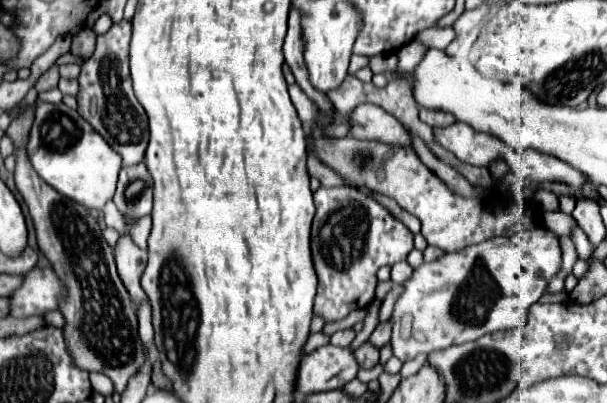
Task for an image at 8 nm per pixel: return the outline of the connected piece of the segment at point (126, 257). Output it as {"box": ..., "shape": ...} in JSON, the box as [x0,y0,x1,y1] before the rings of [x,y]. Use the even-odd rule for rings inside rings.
{"box":[116,237,148,305],"shape":[[[120,237],[118,247],[116,247],[116,265],[118,265],[120,277],[136,305],[140,301],[148,299],[140,287],[140,275],[144,273],[146,259],[148,259],[148,251],[142,251],[140,247],[132,245],[130,237]]]}

